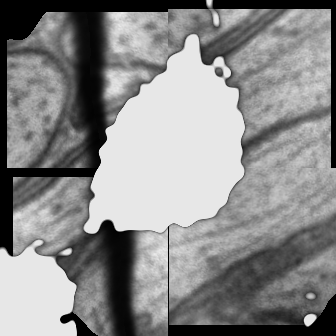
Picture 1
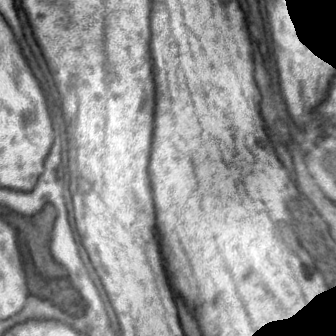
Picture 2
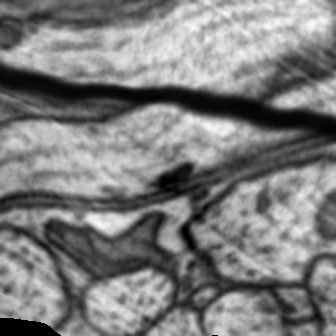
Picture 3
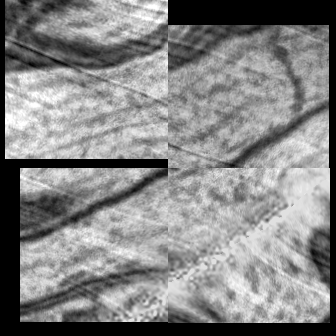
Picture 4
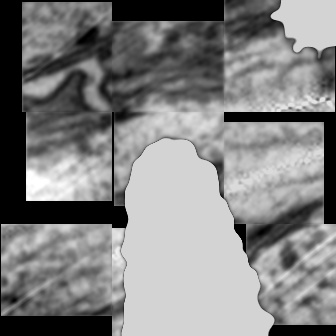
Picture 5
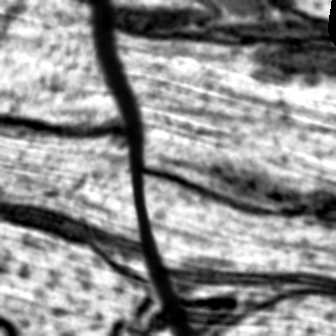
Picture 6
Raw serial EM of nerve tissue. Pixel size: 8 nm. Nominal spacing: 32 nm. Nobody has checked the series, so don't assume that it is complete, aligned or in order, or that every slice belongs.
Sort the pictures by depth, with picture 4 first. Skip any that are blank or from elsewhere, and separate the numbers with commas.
4, 6, 1, 2, 5, 3

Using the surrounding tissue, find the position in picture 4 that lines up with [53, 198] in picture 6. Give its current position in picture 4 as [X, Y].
[237, 204]

